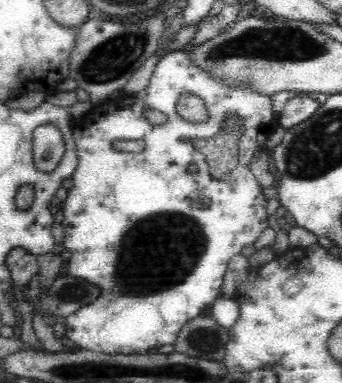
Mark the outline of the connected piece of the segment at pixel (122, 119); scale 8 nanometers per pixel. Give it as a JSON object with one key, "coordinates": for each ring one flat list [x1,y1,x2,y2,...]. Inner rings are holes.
{"coordinates":[[173,50,165,54,156,64,155,69,150,78,149,85,140,93,133,96,118,94,114,96,105,105,100,105,91,110,80,118,74,125,74,142,75,149,78,152,77,167,73,175,73,187,69,189,66,200,63,203,62,212,59,220,64,227,65,241,62,244,66,255,66,268,71,276,77,276,85,279,91,284,95,284,101,288,101,293,95,301,89,303,85,307,81,307,75,313,68,315,64,319,65,324,65,340,73,341,75,347,79,350,89,350,93,352,103,352,107,354,147,354,149,349,175,343,176,336,181,331,181,328,192,319,203,315,203,311,207,310,212,303,220,297,221,286,223,285,224,273,227,269,229,261,234,255,240,254,245,245,253,245,261,235,261,231,268,227,267,222,267,199,263,196,262,187,257,183,257,179,251,175,249,171,249,163,253,159,253,153,257,149,265,148,266,141,269,139,273,129,279,126,278,114,271,111,273,109,273,101,266,93,259,93,258,89,253,87,253,81,241,80,238,82,230,82,219,80,209,69,199,67,198,64,190,58,185,51],[186,94,191,94,203,100,205,108,207,108,208,118,204,122,189,122,177,113,177,101],[145,108,151,108,165,113,167,121,162,125,152,125,143,116,142,111],[229,115,236,115,240,119,242,125,242,134,238,141,238,157,237,167,225,175,224,178,215,179,210,174,208,167,209,160,195,150,193,143,197,139,211,139,215,137,223,123,229,119],[141,140,144,141,144,150,139,153,129,153,125,151,115,150,113,141],[189,165,196,165,196,172,189,172]]}

